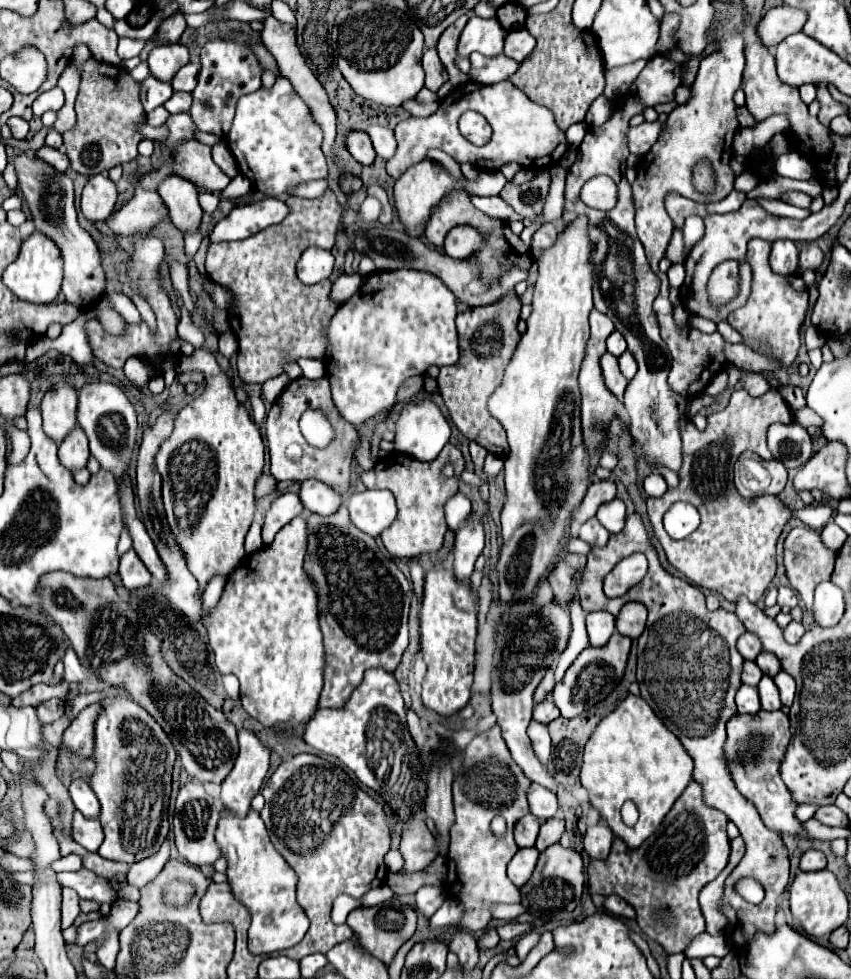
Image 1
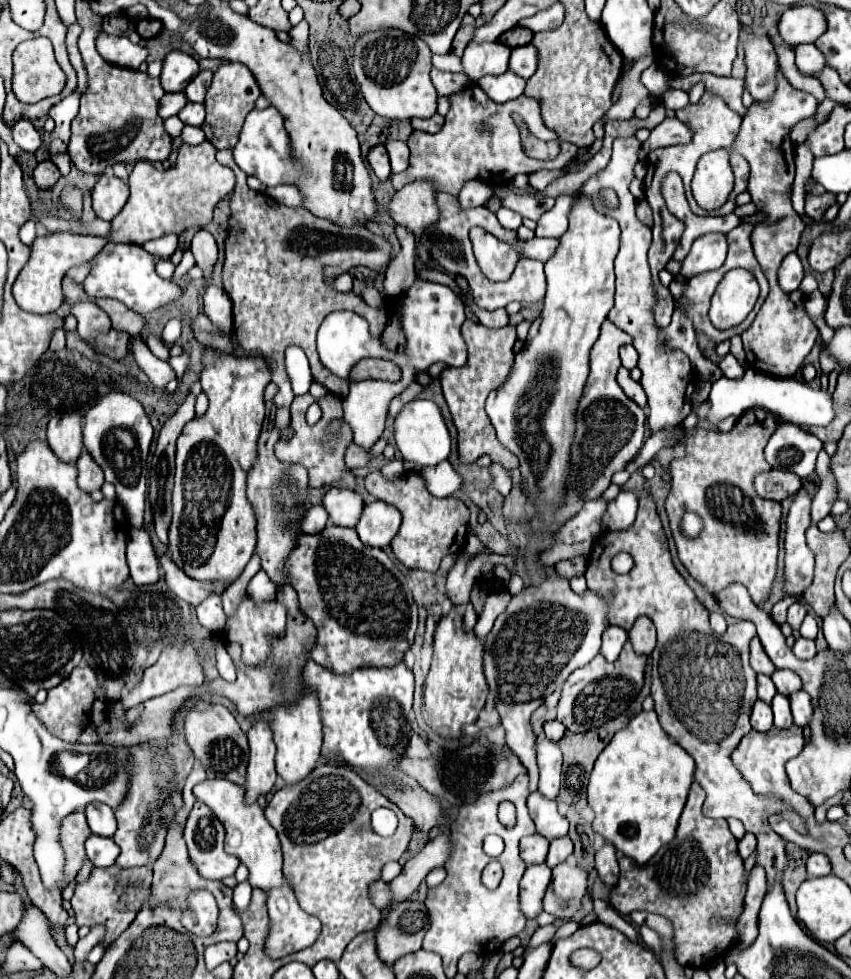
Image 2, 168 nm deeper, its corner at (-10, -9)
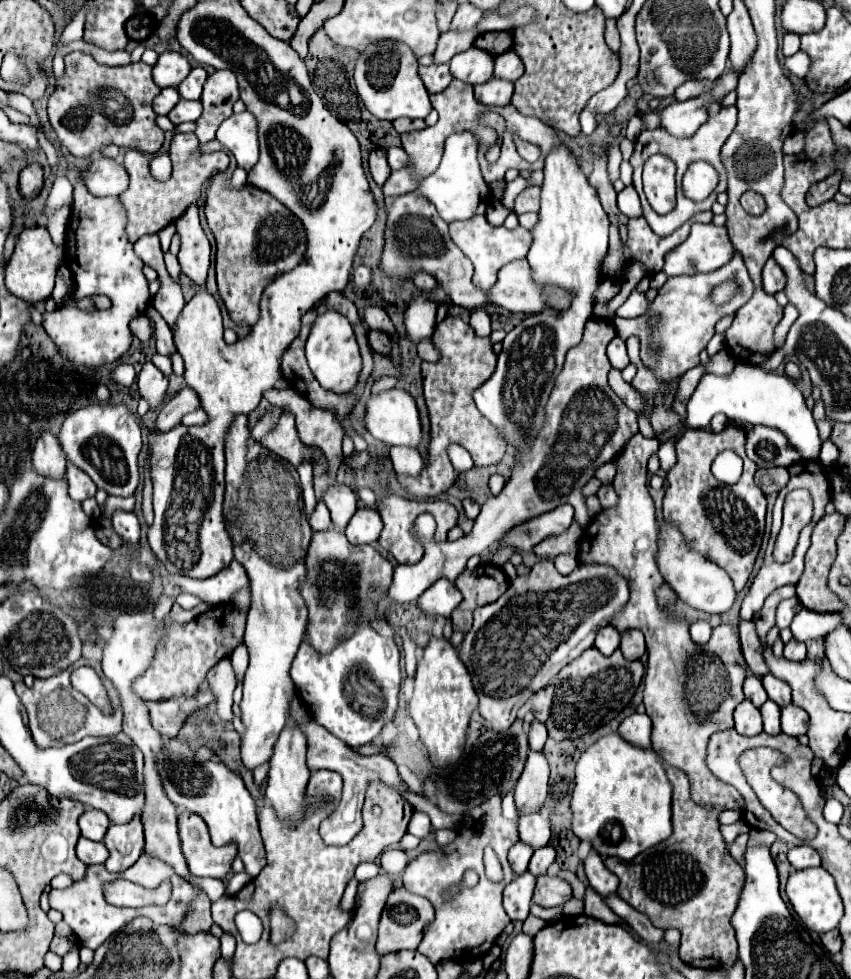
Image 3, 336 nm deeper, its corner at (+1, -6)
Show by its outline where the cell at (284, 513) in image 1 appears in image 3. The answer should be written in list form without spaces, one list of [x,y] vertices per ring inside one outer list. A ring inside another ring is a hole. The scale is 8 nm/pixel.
[[[320,500],[314,514],[310,516],[310,526],[312,530],[328,530],[332,528],[332,520],[330,520],[330,512],[326,508],[326,504]]]

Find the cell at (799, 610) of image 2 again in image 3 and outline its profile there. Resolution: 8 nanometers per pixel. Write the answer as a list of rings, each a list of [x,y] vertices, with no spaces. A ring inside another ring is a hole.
[[[788,598],[784,602],[778,604],[778,610],[776,610],[776,626],[782,630],[782,628],[788,628],[792,618],[802,610],[804,606],[800,604],[798,598]]]

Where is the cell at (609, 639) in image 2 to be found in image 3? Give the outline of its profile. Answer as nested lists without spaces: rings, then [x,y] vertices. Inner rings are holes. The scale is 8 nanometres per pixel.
[[[604,626],[600,628],[600,634],[596,636],[594,644],[604,656],[610,656],[618,646],[620,646],[620,632],[614,626]]]

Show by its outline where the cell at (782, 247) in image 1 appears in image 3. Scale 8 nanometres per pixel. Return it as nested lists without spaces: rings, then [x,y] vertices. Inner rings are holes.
[[[770,258],[764,266],[764,272],[762,272],[762,284],[764,284],[764,292],[766,294],[776,294],[784,288],[786,280],[784,280],[784,270],[778,268],[778,264]]]

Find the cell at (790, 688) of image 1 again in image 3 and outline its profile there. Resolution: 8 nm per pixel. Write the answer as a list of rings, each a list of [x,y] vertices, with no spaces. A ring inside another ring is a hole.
[[[788,704],[786,708],[782,708],[782,732],[788,734],[788,736],[802,736],[808,732],[808,714],[794,706],[794,704]]]

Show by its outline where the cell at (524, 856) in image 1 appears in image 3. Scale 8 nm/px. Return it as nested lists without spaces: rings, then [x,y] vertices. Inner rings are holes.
[[[524,872],[504,888],[504,910],[510,920],[526,920],[526,916],[530,914],[534,884],[536,878],[530,872]]]

